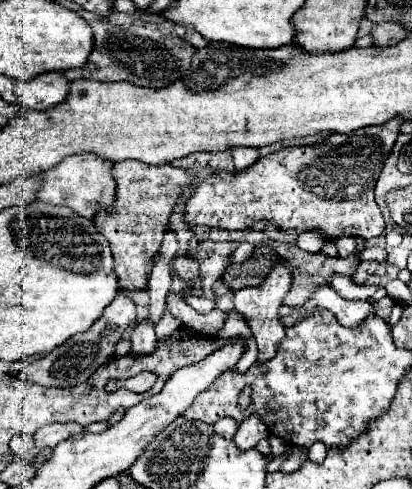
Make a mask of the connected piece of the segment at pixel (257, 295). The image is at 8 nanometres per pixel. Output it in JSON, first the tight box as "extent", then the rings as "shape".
{"extent":[234,258,292,362],"shape":[[[278,258],[274,268],[268,272],[268,276],[264,278],[264,282],[260,286],[234,292],[234,310],[248,318],[250,330],[258,344],[258,360],[256,362],[266,362],[278,354],[278,344],[286,336],[286,326],[278,322],[278,308],[280,308],[284,296],[288,294],[290,286],[292,286],[292,264],[286,258]]]}

